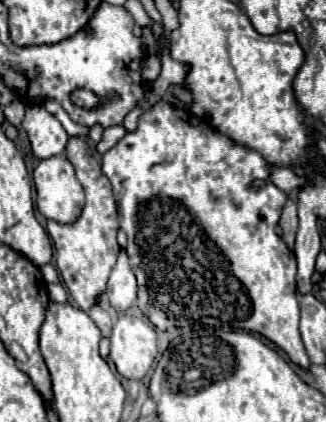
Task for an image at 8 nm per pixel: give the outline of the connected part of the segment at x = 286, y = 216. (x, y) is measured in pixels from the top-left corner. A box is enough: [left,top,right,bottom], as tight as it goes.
[279,200,299,248]

